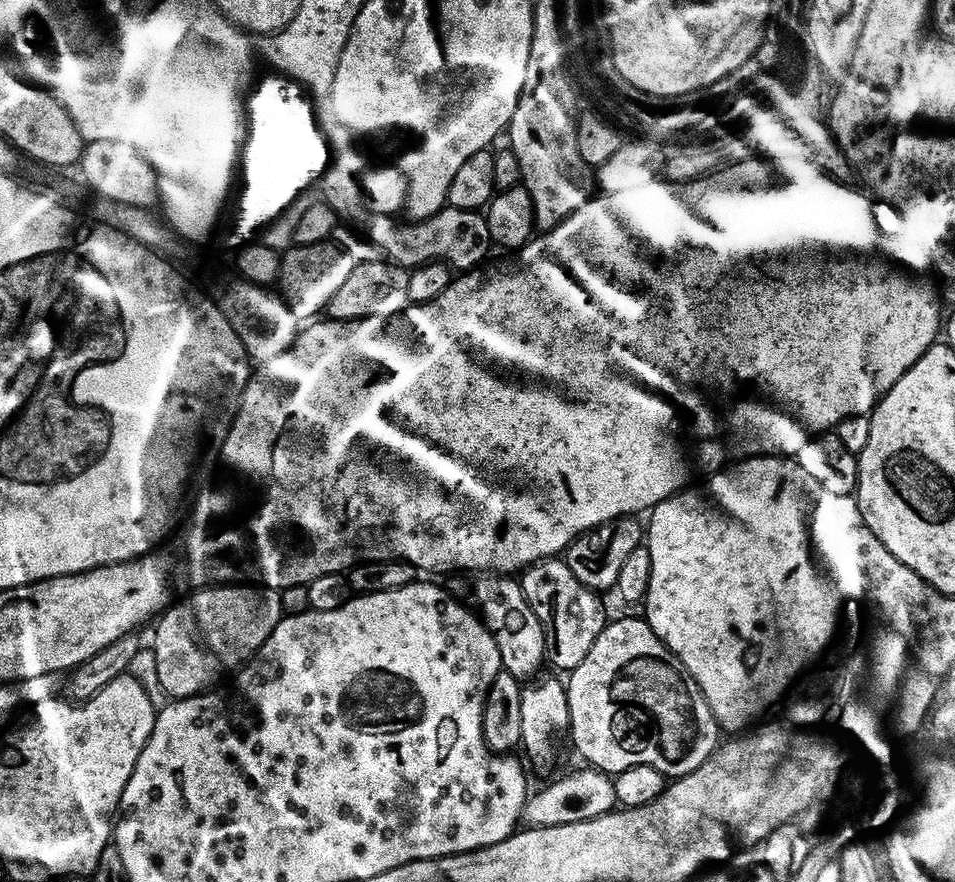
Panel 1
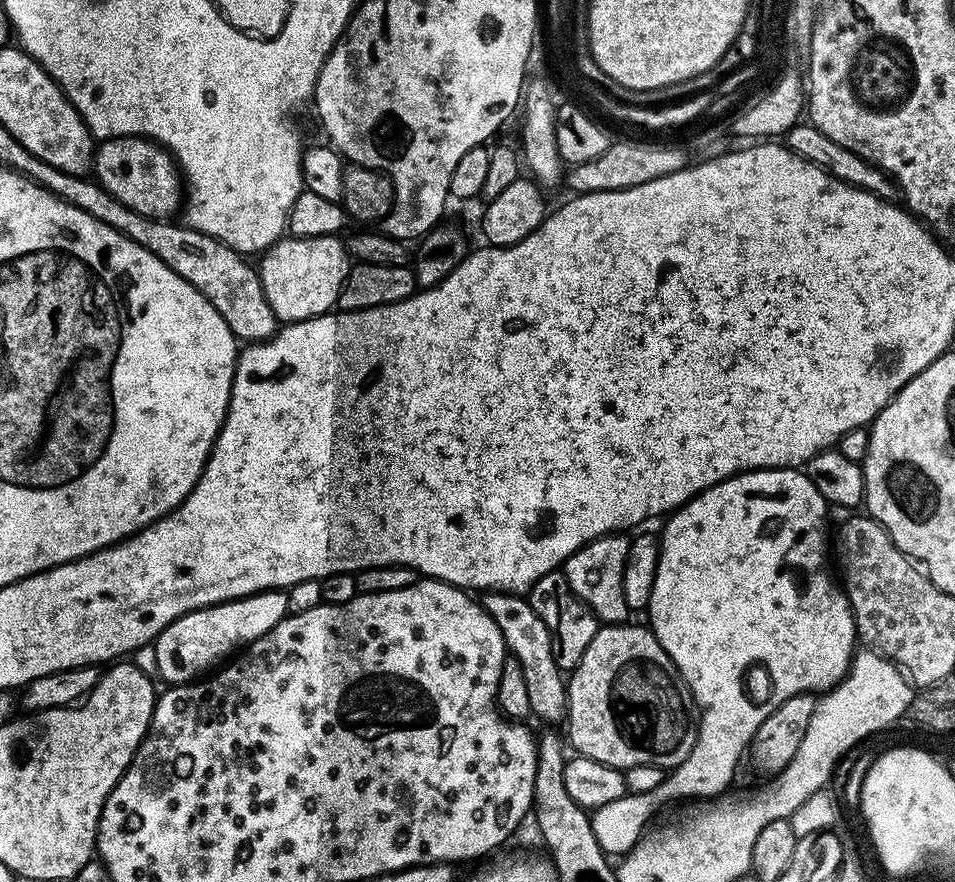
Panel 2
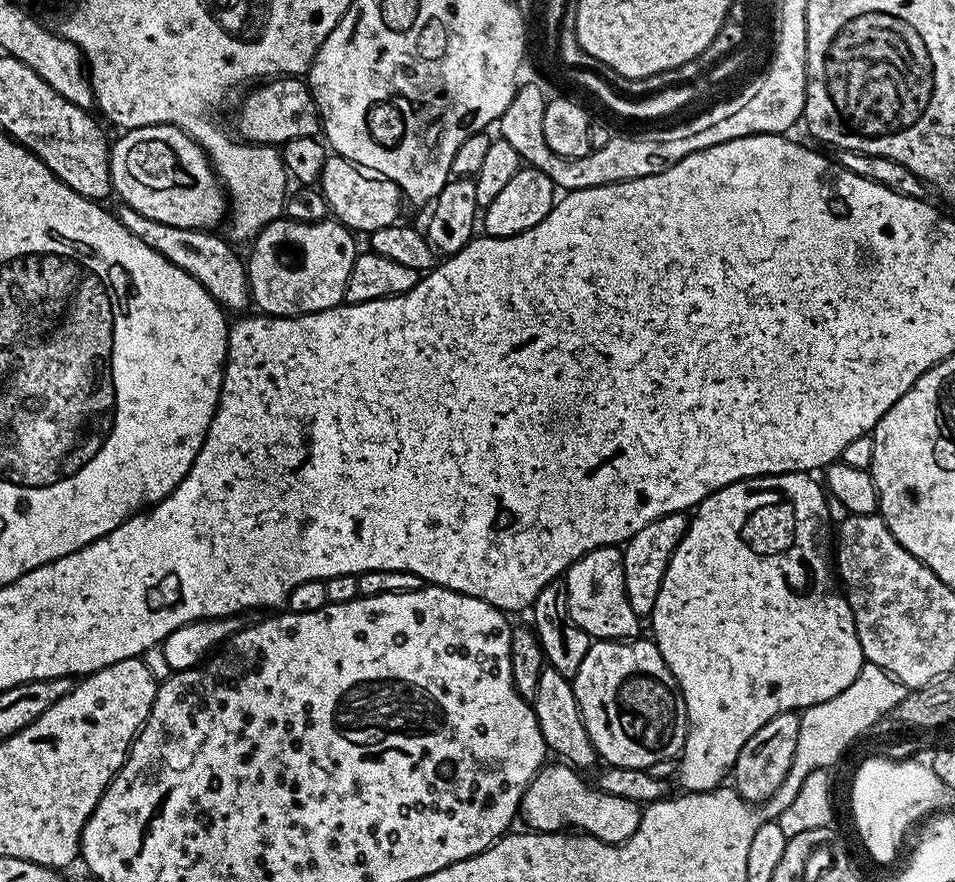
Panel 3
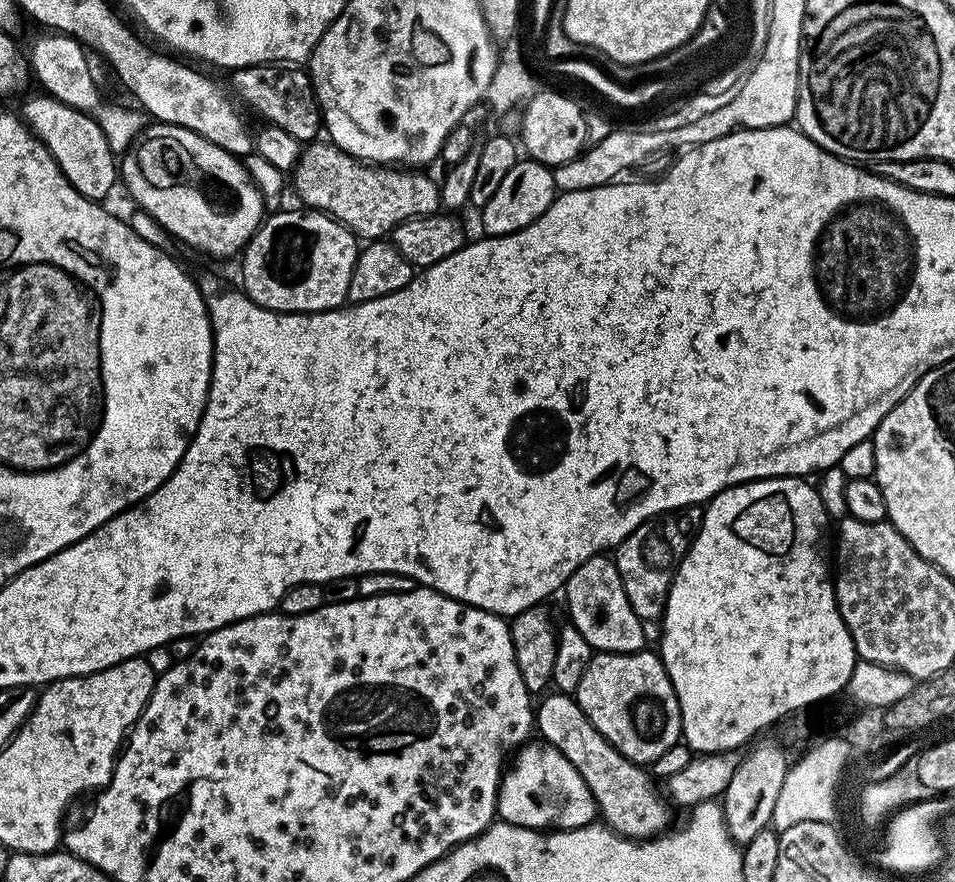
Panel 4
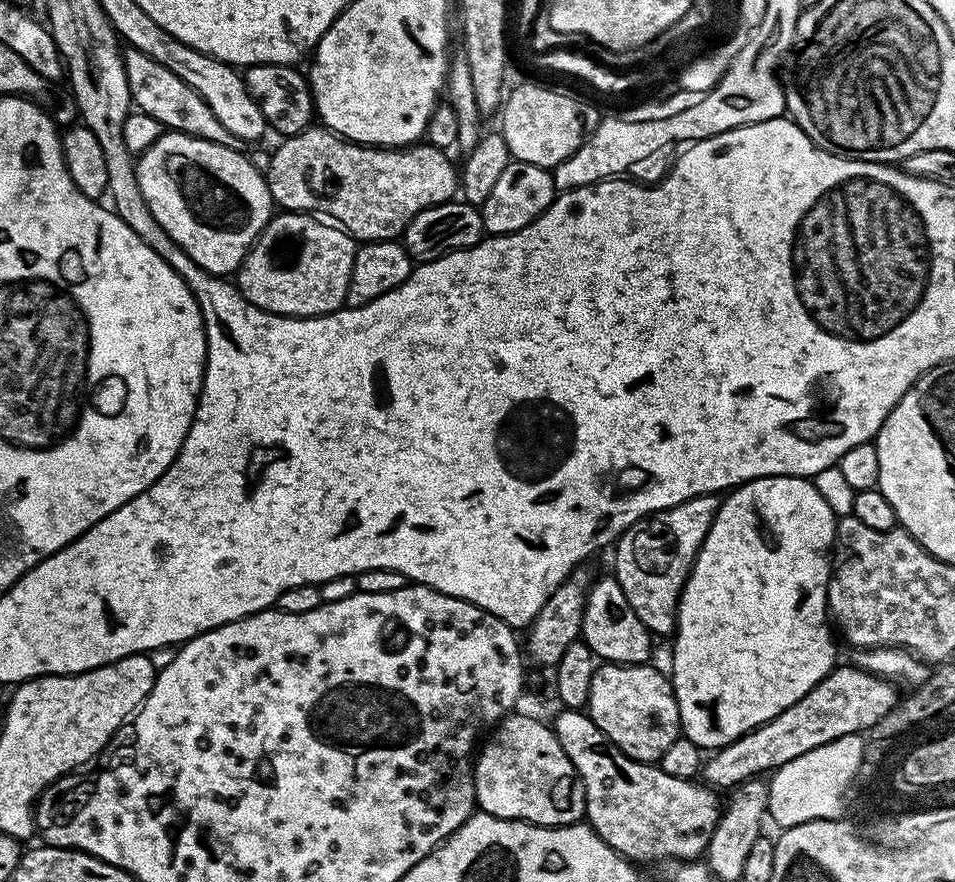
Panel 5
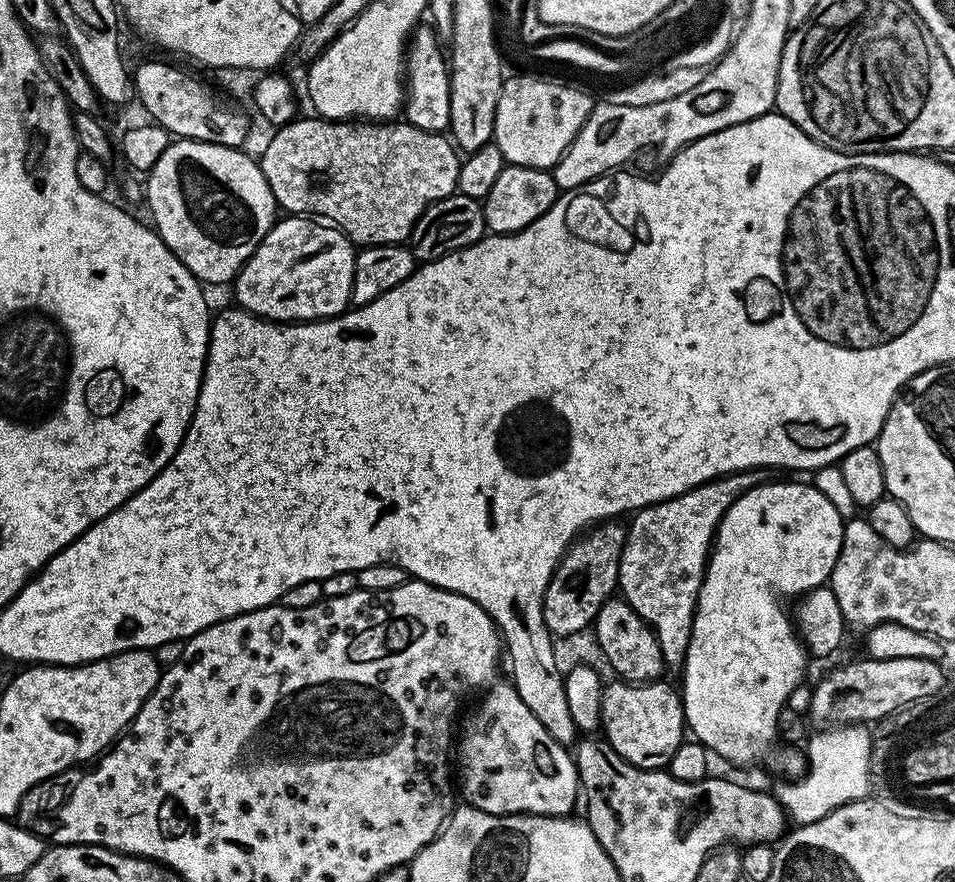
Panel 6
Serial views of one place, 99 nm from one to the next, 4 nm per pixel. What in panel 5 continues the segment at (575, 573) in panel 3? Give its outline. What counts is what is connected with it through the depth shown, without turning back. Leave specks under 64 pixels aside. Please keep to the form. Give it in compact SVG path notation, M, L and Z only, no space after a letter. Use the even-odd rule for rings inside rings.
M608 574L595 581L588 591L588 601L582 622L582 639L590 646L592 655L610 664L646 664L653 658L654 637L648 627L634 614L622 586L618 586L615 575Z

